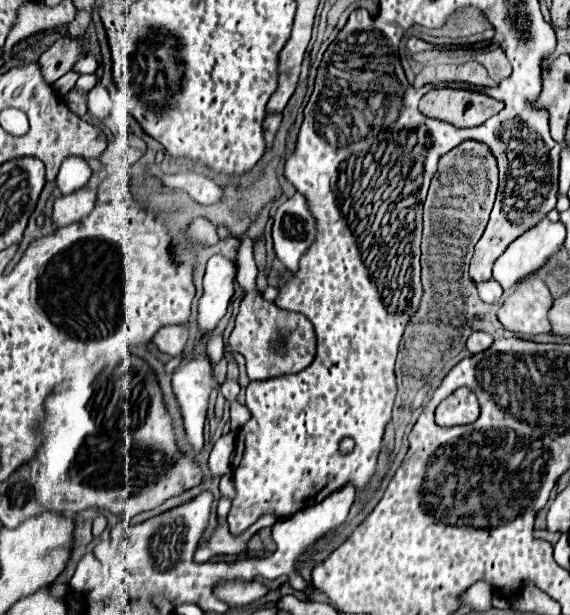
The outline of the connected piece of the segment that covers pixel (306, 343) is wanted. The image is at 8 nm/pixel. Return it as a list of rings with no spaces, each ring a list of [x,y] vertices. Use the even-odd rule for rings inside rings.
[[[248,236],[240,238],[240,246],[236,252],[236,282],[246,290],[246,296],[240,304],[240,312],[236,316],[236,328],[230,336],[230,350],[244,354],[246,372],[250,379],[265,380],[286,374],[296,374],[308,368],[316,356],[316,336],[308,318],[296,312],[286,312],[276,308],[274,302],[268,302],[256,292],[256,264],[252,256],[252,240]],[[284,334],[284,342],[280,340]],[[256,338],[256,340],[252,340]]]

